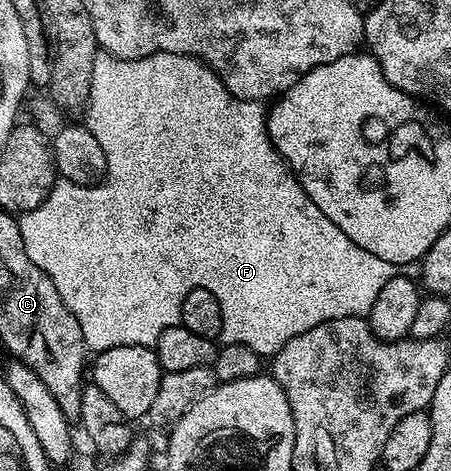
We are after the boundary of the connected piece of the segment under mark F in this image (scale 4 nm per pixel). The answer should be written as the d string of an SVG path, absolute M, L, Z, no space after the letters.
M97 51L94 58L94 78L90 78L90 94L86 113L86 127L98 138L102 146L102 154L106 154L107 174L95 187L75 184L69 180L57 182L50 190L48 197L36 208L23 213L19 217L20 233L26 254L34 266L41 268L54 282L62 302L74 314L78 326L82 330L84 347L89 353L105 352L114 346L154 346L162 334L162 330L170 330L180 323L182 302L186 294L195 288L205 288L218 298L222 306L222 330L219 339L224 344L248 344L262 358L276 355L286 342L306 334L314 326L322 322L330 322L347 316L364 316L372 308L374 298L382 291L382 286L397 275L397 265L386 262L386 258L378 258L378 254L370 254L370 250L362 250L302 190L300 180L292 173L288 163L278 154L272 145L268 133L268 117L263 103L254 100L240 100L226 91L220 77L202 60L194 56L183 56L173 52L150 54L141 60L119 60L109 52Z

